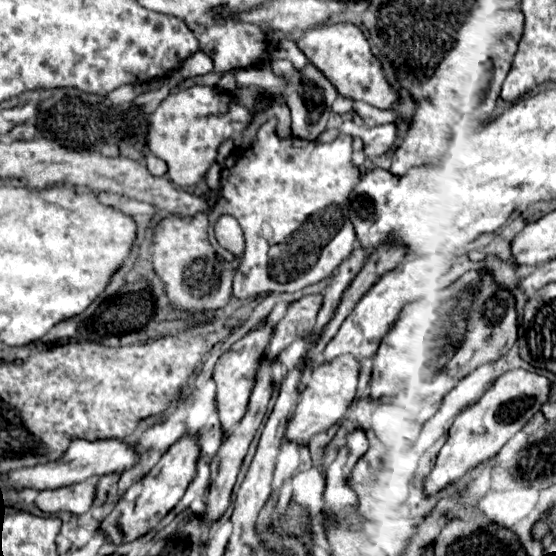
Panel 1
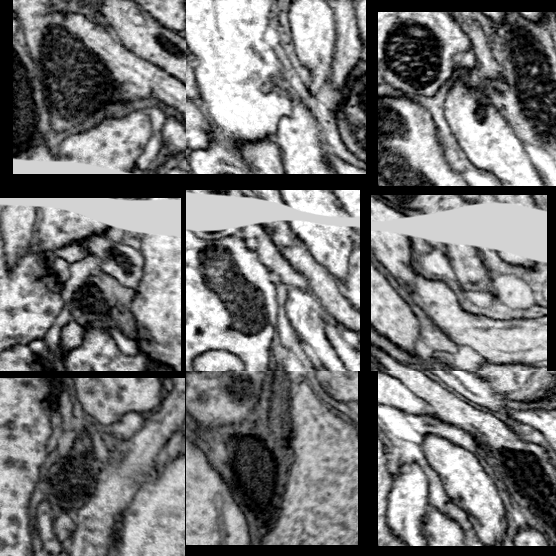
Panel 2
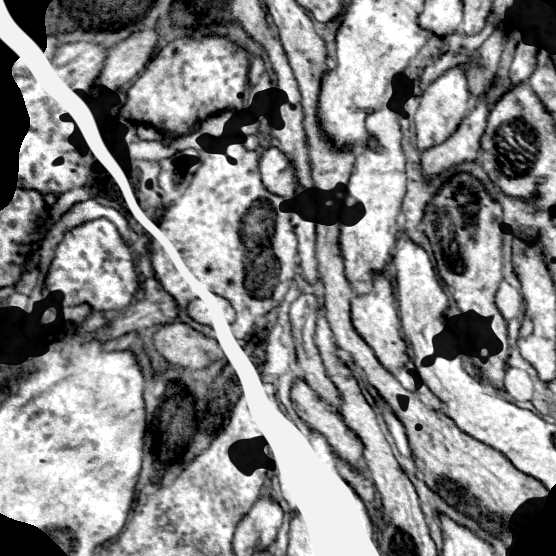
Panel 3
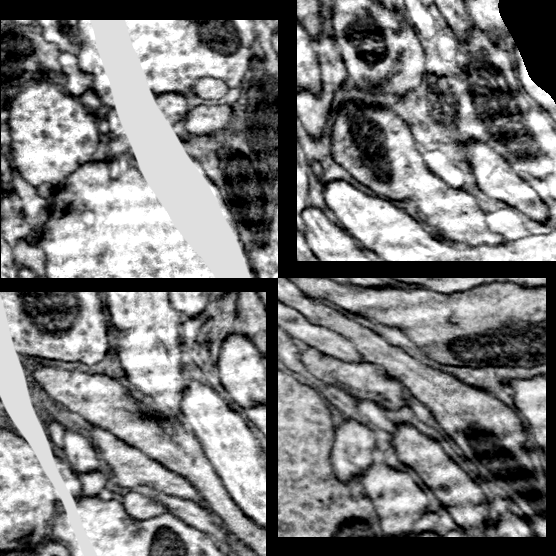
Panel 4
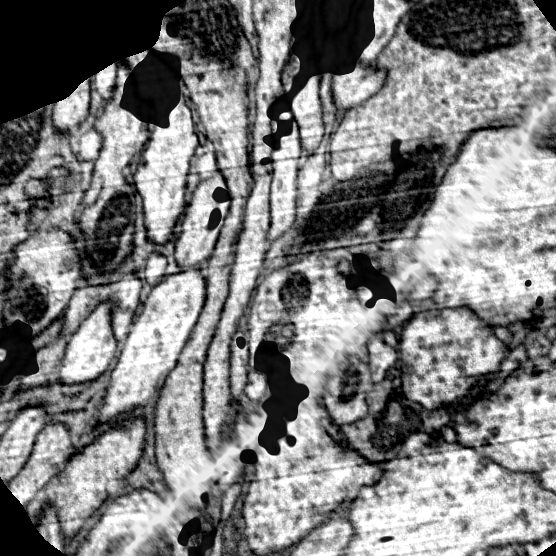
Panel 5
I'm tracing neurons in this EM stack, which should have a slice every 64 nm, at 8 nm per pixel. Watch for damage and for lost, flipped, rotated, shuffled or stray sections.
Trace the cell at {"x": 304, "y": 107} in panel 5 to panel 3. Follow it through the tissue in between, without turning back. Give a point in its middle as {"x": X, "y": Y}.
{"x": 313, "y": 410}

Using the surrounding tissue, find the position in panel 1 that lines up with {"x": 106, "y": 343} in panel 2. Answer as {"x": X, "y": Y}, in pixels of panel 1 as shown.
{"x": 222, "y": 126}

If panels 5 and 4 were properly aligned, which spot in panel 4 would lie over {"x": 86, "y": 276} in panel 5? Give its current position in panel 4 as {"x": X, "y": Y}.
{"x": 357, "y": 107}

